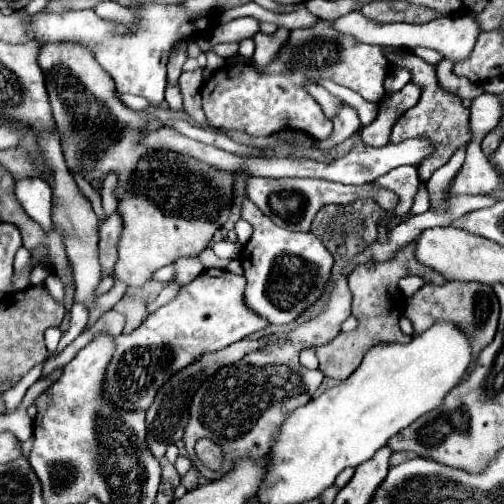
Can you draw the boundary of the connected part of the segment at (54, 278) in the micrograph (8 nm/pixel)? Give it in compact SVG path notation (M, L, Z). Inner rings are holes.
M50 273L47 276L45 286L54 299L63 303L64 285L55 273Z

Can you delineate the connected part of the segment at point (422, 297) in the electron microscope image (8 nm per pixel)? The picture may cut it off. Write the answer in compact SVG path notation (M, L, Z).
M450 281L442 287L424 285L418 293L414 293L408 299L408 307L406 307L404 315L412 321L414 335L426 331L430 325L434 325L440 319L454 321L458 327L462 327L468 333L468 339L472 341L472 347L474 347L474 361L470 365L470 369L474 369L478 353L494 339L496 325L498 325L498 315L500 315L500 303L498 303L498 297L496 297L496 293L490 285L476 283L476 281L472 281L472 283L468 283L468 281Z

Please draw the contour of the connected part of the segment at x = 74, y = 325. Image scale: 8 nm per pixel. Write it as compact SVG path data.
M81 303L73 304L70 311L70 317L70 327L62 335L58 347L56 351L54 351L54 355L50 355L50 357L58 356L67 345L69 345L83 332L89 319L89 312L87 307Z

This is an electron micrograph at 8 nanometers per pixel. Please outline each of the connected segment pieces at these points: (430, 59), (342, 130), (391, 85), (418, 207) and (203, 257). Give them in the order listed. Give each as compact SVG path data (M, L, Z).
M416 47L413 49L413 52L432 65L437 65L443 59L442 55L433 49Z
M346 103L338 107L336 115L332 117L332 123L334 123L334 131L332 131L330 139L316 141L314 147L318 147L318 149L330 149L330 147L346 141L348 137L352 137L358 131L358 127L360 127L360 119L358 119L356 109L352 109Z
M395 67L391 75L388 74L384 80L386 92L398 92L411 80L411 75L407 69Z
M420 181L418 193L414 199L412 208L409 211L409 217L426 212L430 208L430 200L426 184Z
M210 247L204 249L204 251L198 255L198 259L200 259L200 263L204 265L204 269L212 269L212 267L220 267L220 269L224 269L226 263L228 263L228 259L220 259L220 257L216 257L214 251L212 251Z

